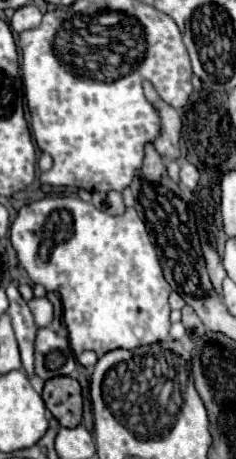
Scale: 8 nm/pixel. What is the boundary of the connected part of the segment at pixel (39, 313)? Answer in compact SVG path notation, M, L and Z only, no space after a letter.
M43 297L43 299L31 299L29 309L33 311L37 327L47 327L53 321L53 303Z

